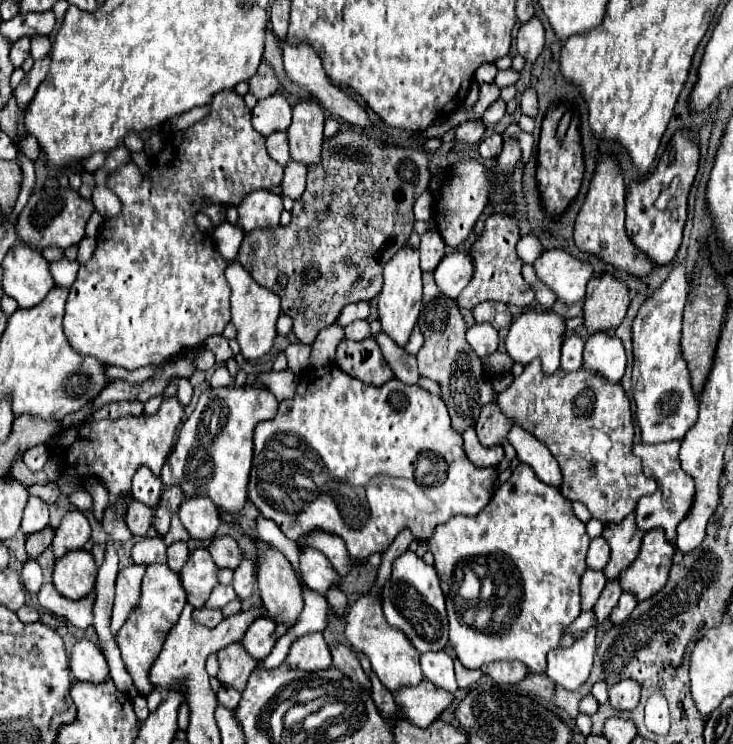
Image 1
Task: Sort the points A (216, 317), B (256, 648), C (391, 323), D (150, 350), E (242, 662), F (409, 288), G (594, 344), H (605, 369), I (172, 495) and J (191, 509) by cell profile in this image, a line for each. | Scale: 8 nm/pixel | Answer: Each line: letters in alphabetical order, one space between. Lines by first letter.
A D
B
C F
E
G H
I
J

